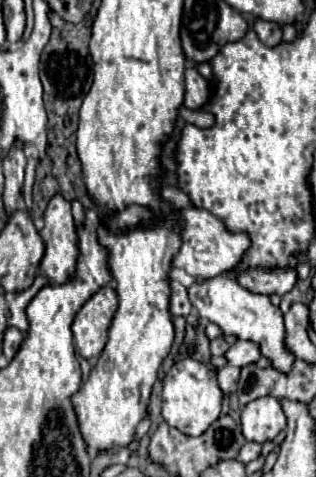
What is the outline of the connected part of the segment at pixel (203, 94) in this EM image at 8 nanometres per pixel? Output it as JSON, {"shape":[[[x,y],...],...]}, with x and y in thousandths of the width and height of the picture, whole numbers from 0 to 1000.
{"shape":[[[595,138],[582,151],[589,164],[589,193],[582,193],[582,218],[601,231],[633,231],[639,218],[665,205],[665,176],[652,164],[627,155],[614,138]]]}

